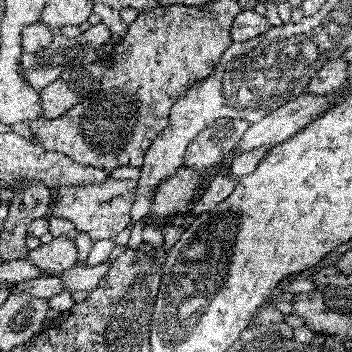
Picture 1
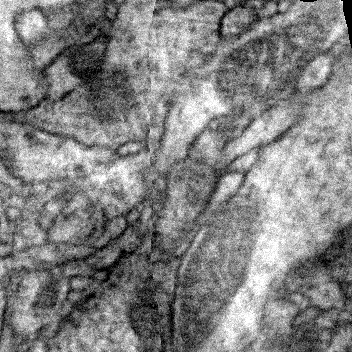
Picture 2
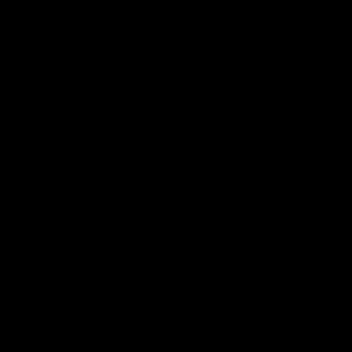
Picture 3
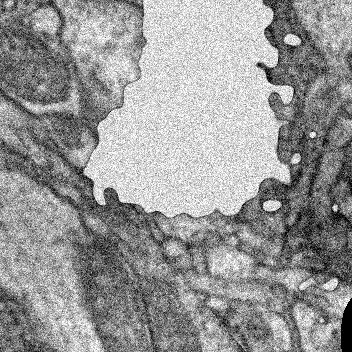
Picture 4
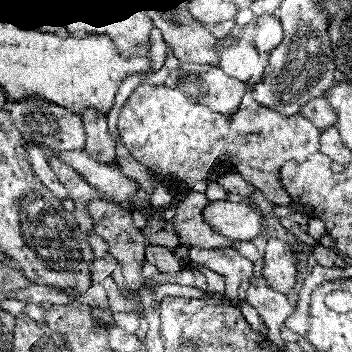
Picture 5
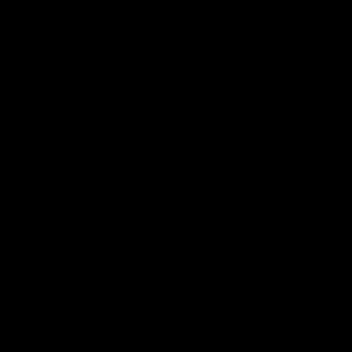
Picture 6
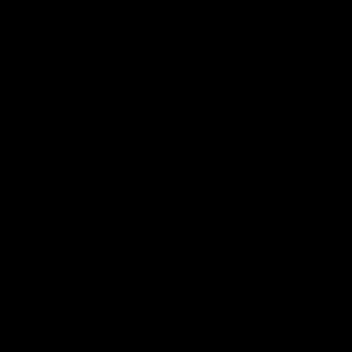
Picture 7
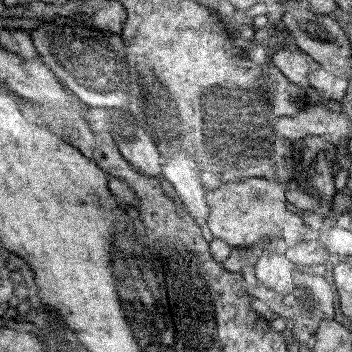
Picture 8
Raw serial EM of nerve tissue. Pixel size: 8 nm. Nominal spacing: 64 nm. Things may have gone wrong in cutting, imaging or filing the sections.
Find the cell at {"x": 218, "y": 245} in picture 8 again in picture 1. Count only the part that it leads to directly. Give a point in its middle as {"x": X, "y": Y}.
{"x": 101, "y": 250}

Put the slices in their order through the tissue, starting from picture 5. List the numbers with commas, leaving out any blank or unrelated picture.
5, 2, 1, 4, 8

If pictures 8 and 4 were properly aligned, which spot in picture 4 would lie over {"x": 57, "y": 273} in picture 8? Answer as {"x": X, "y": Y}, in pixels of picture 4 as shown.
{"x": 38, "y": 314}

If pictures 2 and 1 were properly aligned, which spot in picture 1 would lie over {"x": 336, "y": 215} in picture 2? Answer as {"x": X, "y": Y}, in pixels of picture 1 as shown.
{"x": 327, "y": 226}

